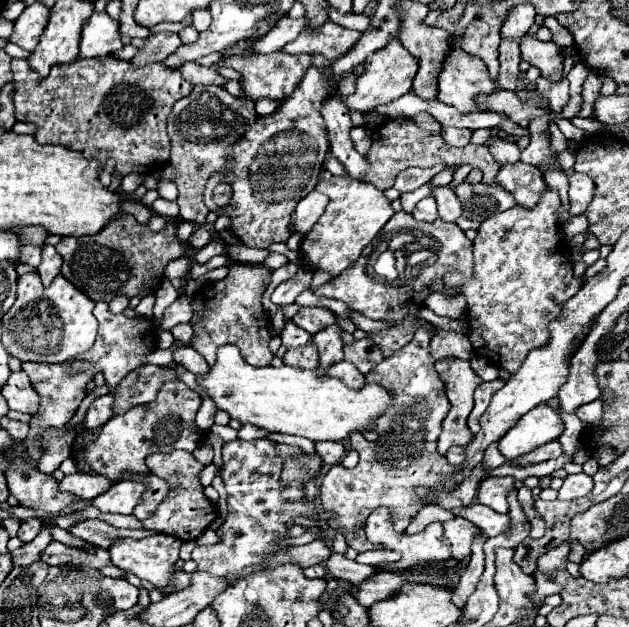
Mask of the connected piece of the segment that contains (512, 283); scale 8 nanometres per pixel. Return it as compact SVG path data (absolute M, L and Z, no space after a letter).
M546 187L536 207L526 209L516 205L504 213L492 215L478 227L478 237L474 239L474 277L462 279L458 273L446 273L446 281L450 285L456 285L468 301L468 339L472 343L472 349L508 373L518 371L532 349L544 347L550 341L548 323L558 319L562 303L576 295L584 283L582 277L574 275L570 251L560 243L560 225L556 221L558 209L558 191Z

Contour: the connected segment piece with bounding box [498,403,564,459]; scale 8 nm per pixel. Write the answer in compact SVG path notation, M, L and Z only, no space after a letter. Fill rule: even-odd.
M540 403L498 441L498 451L506 459L518 459L536 447L558 439L562 429L564 423L560 415L546 403Z

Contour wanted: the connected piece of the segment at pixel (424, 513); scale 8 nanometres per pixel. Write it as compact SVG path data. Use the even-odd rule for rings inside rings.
M428 505L428 507L422 507L410 521L410 525L406 527L406 535L414 535L414 533L422 533L426 529L426 525L434 523L434 521L448 521L448 519L454 519L452 511L440 507L440 505Z

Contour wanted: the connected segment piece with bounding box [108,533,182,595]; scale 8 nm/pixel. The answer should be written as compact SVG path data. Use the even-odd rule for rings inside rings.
M154 535L154 537L148 537L148 539L118 539L118 543L114 543L108 551L110 551L110 557L112 557L112 563L116 567L120 567L122 571L128 571L132 575L136 575L138 579L144 579L148 583L152 583L158 591L162 591L164 595L170 593L172 589L172 577L174 577L174 563L178 561L178 551L180 551L180 545L182 541L174 539L172 535Z

